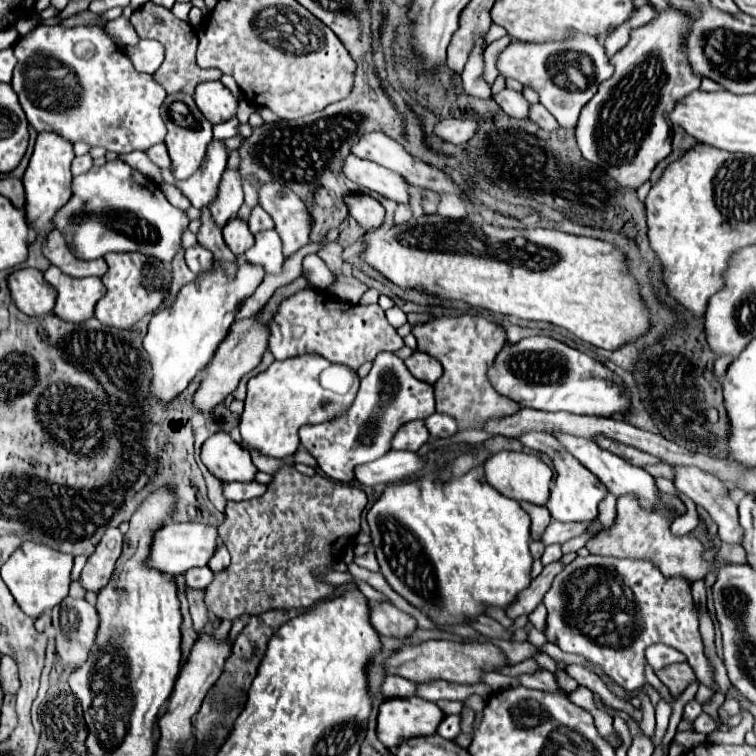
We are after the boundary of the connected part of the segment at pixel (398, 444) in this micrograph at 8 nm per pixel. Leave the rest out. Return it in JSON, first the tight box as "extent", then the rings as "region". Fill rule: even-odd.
{"extent":[392,420,428,452],"region":[[[414,420],[410,424],[404,424],[396,432],[396,436],[392,440],[392,448],[394,450],[412,450],[412,452],[416,452],[426,442],[428,442],[428,430],[426,430],[424,420]]]}

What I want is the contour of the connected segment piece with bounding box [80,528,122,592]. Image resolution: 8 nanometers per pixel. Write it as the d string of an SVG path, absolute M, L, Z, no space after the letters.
M108 528L100 544L96 546L94 554L88 558L80 576L80 584L88 592L98 592L108 584L114 572L114 564L120 556L120 550L122 550L122 532L118 528Z

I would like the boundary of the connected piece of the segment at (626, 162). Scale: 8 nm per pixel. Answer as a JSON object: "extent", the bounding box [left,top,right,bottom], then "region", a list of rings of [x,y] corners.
{"extent":[576,6,700,188],"region":[[[668,6],[660,10],[658,16],[650,20],[648,24],[634,28],[630,32],[628,44],[610,58],[610,62],[616,68],[614,74],[606,82],[600,84],[596,96],[582,108],[582,114],[576,126],[576,140],[584,158],[604,168],[608,176],[612,176],[624,188],[640,188],[650,178],[654,166],[670,154],[672,122],[668,114],[672,112],[678,100],[682,100],[684,96],[688,96],[692,90],[700,86],[700,78],[692,72],[686,52],[682,52],[682,44],[686,42],[688,30],[692,28],[690,18],[692,18],[690,12],[686,10],[682,12],[678,8]]]}

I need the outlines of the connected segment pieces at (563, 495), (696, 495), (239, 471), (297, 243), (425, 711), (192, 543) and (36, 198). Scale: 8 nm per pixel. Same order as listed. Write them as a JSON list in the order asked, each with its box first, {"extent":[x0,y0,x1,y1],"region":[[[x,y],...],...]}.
[{"extent":[520,432,606,522],"region":[[[528,432],[520,436],[520,442],[536,452],[546,454],[556,470],[556,484],[552,486],[548,508],[554,520],[558,522],[590,522],[598,516],[598,504],[606,498],[606,486],[590,472],[586,466],[582,466],[554,436],[546,436],[542,432]]]},{"extent":[674,468,744,544],"region":[[[674,468],[676,488],[696,506],[702,506],[718,526],[718,536],[726,544],[742,544],[744,530],[738,524],[738,506],[722,480],[698,468]]]},{"extent":[202,432,256,482],"region":[[[216,432],[202,446],[204,466],[220,482],[252,482],[256,476],[256,466],[252,464],[250,452],[236,444],[226,432]]]},{"extent":[258,182,310,258],"region":[[[274,182],[262,184],[262,188],[258,188],[258,200],[276,224],[276,232],[284,242],[286,258],[310,242],[310,220],[306,206],[290,188]]]},{"extent":[376,696,446,748],"region":[[[418,696],[406,700],[406,698],[388,698],[380,704],[380,714],[378,714],[378,726],[376,726],[376,734],[380,738],[380,742],[386,748],[396,748],[400,746],[404,740],[416,738],[416,736],[428,736],[434,734],[440,726],[440,722],[446,718],[446,714],[428,700],[422,700]]]},{"extent":[148,522,220,576],"region":[[[170,522],[154,534],[154,542],[152,542],[148,560],[150,560],[150,566],[158,568],[160,572],[178,576],[178,574],[186,574],[190,568],[206,566],[208,560],[214,556],[218,544],[220,544],[218,530],[214,526],[206,526],[198,522],[184,522],[184,524]]]},{"extent":[24,132,74,236],"region":[[[40,132],[34,144],[34,152],[30,158],[30,164],[24,172],[24,188],[26,188],[26,214],[28,220],[32,222],[32,228],[40,234],[46,236],[50,228],[50,216],[54,216],[54,210],[58,210],[66,200],[70,198],[70,182],[72,182],[72,172],[70,172],[70,162],[74,158],[72,144],[54,134],[54,132]]]}]

